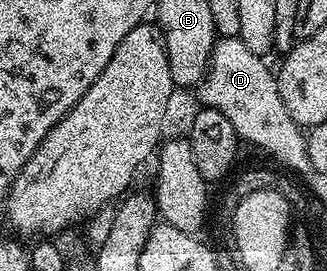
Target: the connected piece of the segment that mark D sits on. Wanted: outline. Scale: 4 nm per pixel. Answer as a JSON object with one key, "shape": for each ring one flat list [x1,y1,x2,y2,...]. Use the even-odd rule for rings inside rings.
{"shape":[[221,37,213,45,209,69,199,84,201,103,219,109,231,125,235,125,238,140,254,143,269,155,274,155,285,167,293,171,310,170,305,144,305,131,287,113,287,105,279,93,277,76,265,64,266,60,256,55,240,37]]}

